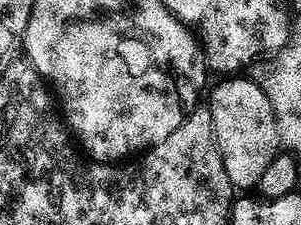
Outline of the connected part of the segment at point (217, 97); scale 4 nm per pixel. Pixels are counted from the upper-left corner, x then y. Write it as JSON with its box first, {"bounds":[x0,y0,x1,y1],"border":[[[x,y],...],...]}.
{"bounds":[207,78,278,190],"border":[[[239,78],[218,79],[221,81],[214,86],[207,107],[211,110],[215,142],[229,183],[237,190],[253,190],[259,178],[263,178],[263,170],[267,170],[278,155],[277,127],[271,106],[260,87],[254,81],[252,84],[249,80],[235,79]]]}

